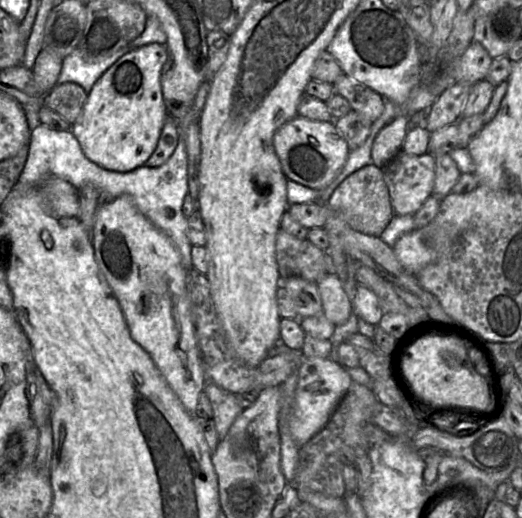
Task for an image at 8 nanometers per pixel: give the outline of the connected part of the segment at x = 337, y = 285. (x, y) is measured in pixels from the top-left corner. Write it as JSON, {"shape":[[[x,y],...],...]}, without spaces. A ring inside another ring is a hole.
{"shape":[[[327,273],[318,282],[323,313],[333,324],[340,325],[348,320],[353,305],[348,299],[337,274]]]}

